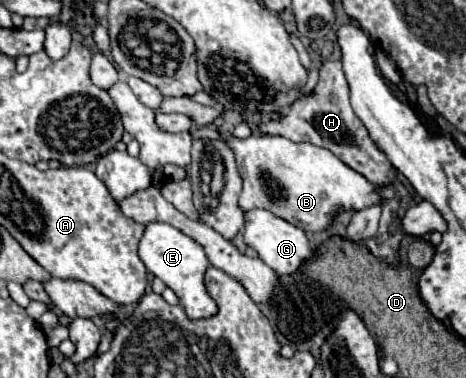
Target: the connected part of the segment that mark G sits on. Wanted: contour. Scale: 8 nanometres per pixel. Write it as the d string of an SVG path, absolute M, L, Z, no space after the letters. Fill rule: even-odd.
M250 210L244 214L246 218L246 230L244 230L244 242L252 246L258 256L278 274L294 274L300 270L300 266L312 258L312 250L308 244L308 238L304 230L288 224L286 220L274 216L268 210Z

